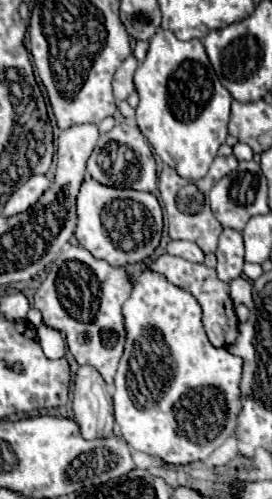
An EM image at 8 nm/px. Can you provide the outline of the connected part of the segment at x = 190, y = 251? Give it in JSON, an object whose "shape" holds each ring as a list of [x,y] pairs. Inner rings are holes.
{"shape":[[[169,241],[167,253],[183,257],[183,259],[193,261],[193,263],[201,263],[203,261],[203,251],[191,241]]]}

